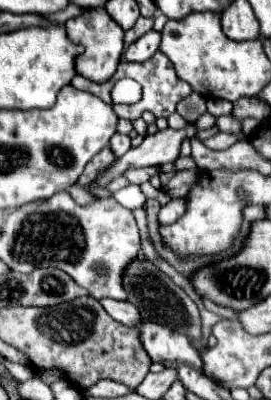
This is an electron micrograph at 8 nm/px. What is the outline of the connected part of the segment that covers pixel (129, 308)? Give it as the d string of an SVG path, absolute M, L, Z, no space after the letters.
M102 299L100 301L100 305L116 319L116 321L120 321L120 323L124 323L124 325L140 325L140 313L138 313L138 309L132 305L132 303L128 303L128 301L114 301L114 299Z

